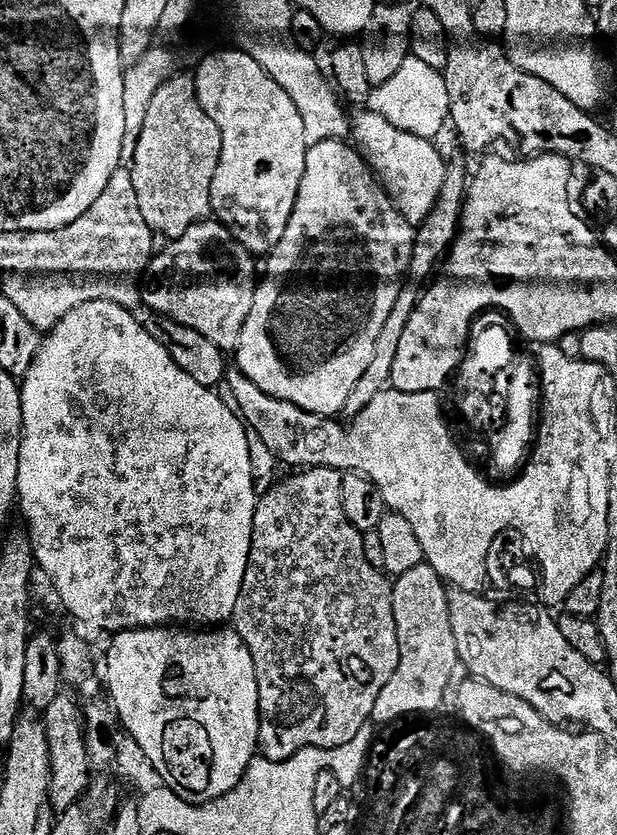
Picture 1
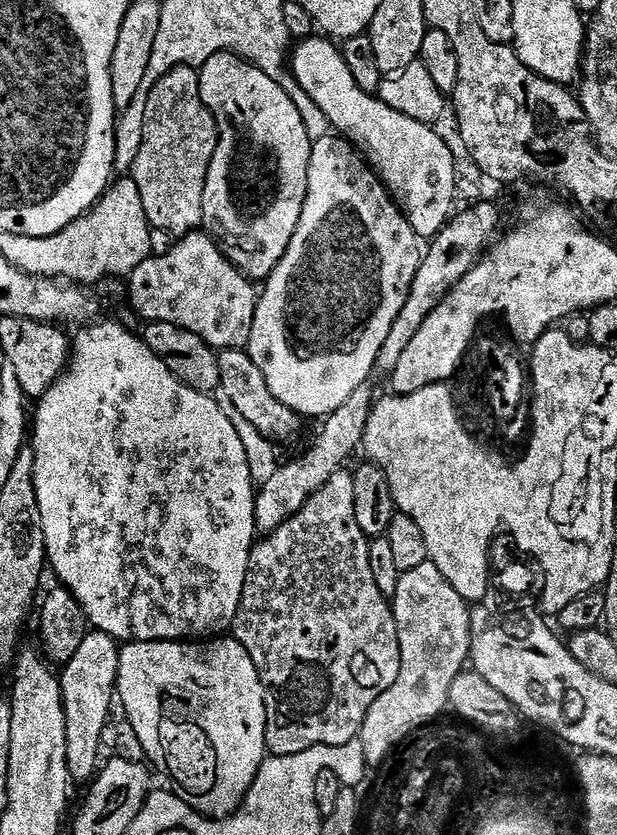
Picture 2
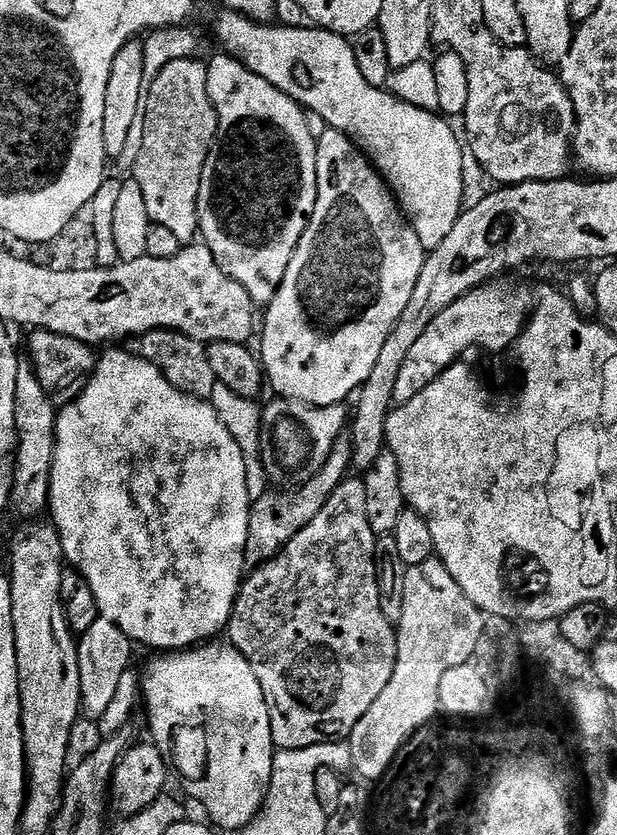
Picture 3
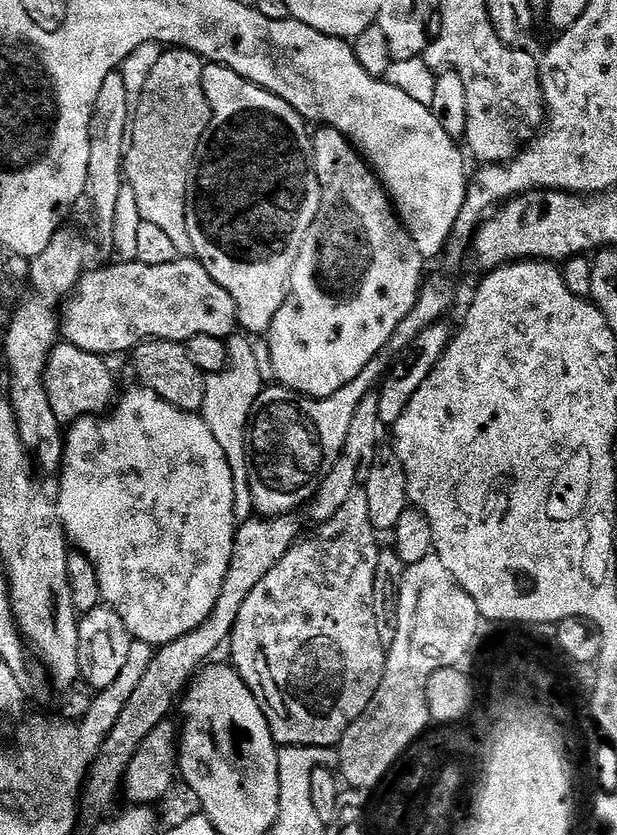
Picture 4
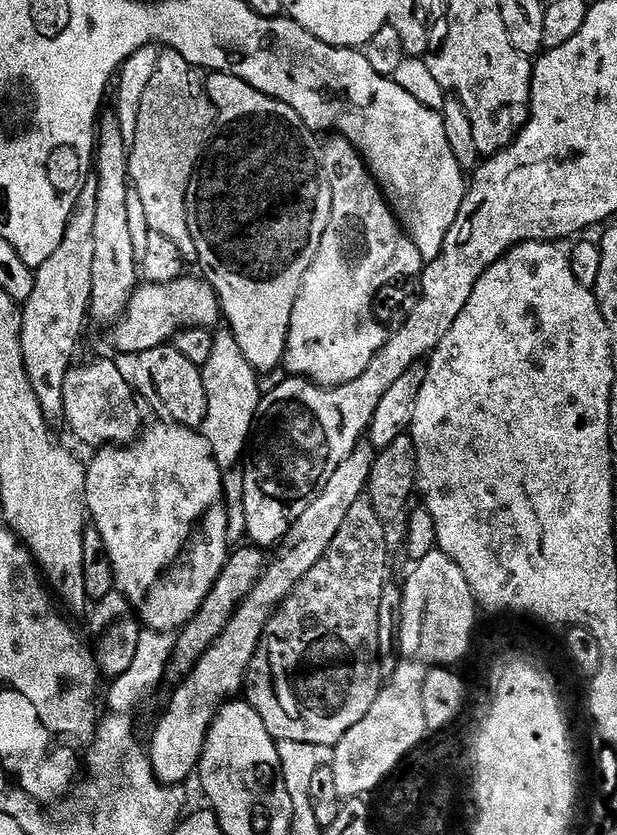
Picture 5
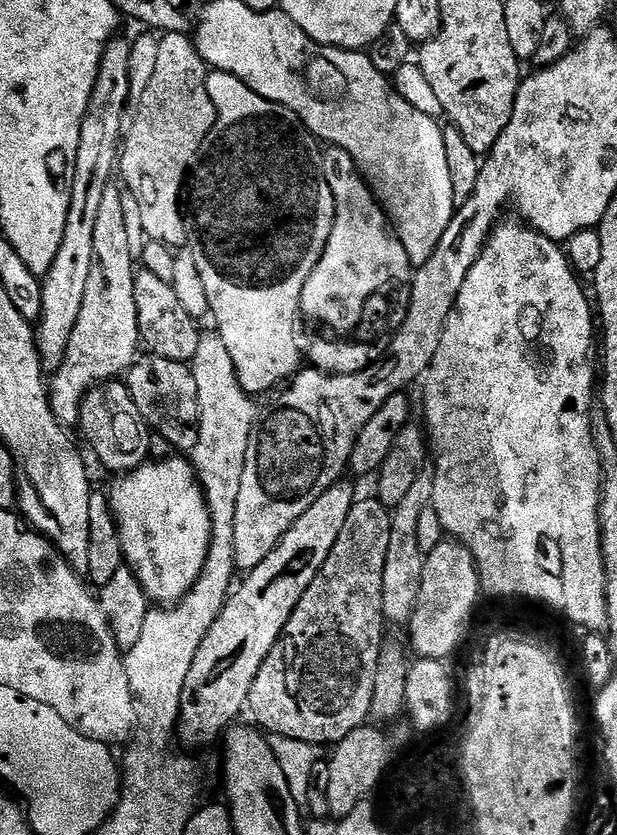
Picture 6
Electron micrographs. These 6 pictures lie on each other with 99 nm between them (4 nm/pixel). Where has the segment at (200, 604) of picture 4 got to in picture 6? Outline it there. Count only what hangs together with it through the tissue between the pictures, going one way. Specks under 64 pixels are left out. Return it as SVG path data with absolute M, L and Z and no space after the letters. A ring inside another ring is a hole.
M172 454L169 460L154 460L139 464L133 472L117 475L113 479L116 481L113 482L112 488L110 487L110 503L127 567L136 573L149 601L160 606L171 606L191 590L206 566L212 523L200 479L191 463L180 454Z

